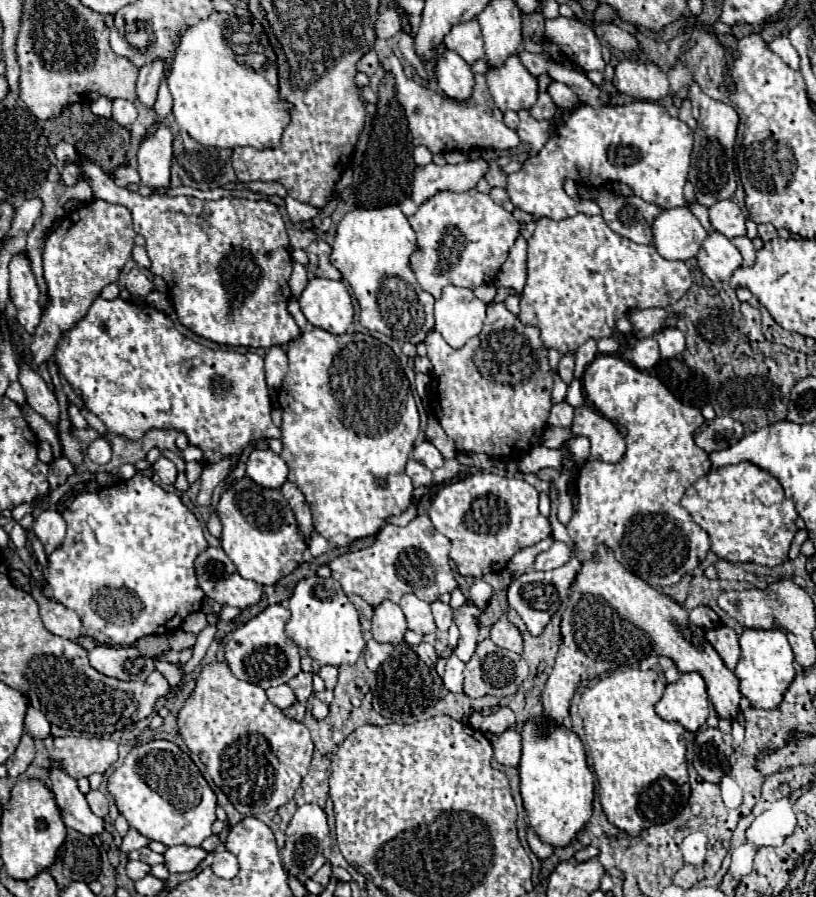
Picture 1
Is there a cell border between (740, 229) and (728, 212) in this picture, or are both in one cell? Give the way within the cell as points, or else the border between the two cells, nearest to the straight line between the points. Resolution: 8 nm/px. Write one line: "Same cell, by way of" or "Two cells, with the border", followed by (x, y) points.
Same cell, by way of (735, 221)

